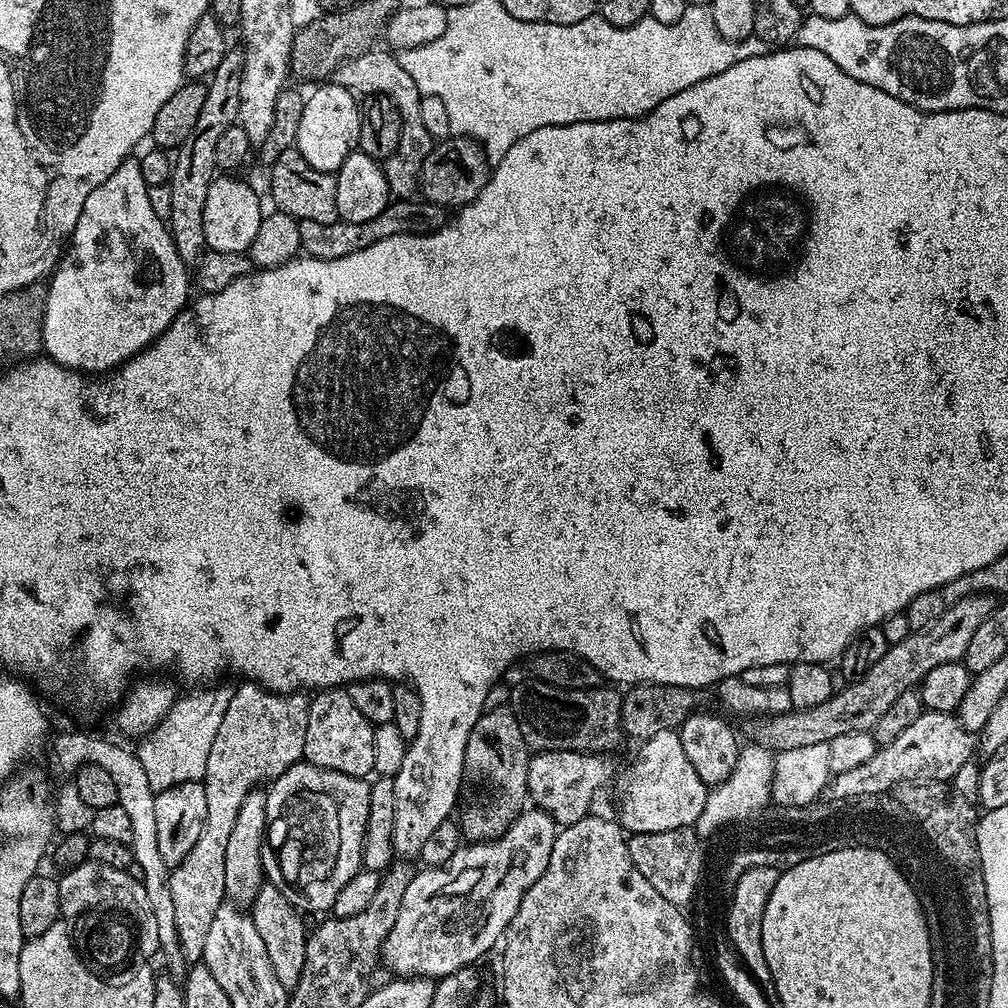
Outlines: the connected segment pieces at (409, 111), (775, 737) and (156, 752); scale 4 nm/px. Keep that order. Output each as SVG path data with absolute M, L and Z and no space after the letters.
M373 50L361 56L343 60L336 67L334 80L342 87L349 88L353 94L361 94L360 92L383 94L394 102L402 118L402 134L398 138L398 146L383 161L382 167L386 174L389 193L396 198L412 198L417 195L420 186L422 162L426 162L426 158L431 154L434 141L426 130L426 126L422 126L422 117L418 111L421 95L418 86L414 86L414 78L410 78L410 74L402 70L399 59L391 51L380 51Z
M973 594L954 602L933 624L909 632L906 638L902 638L902 642L890 644L886 654L882 654L882 658L878 658L878 662L874 662L874 666L870 666L870 670L866 670L863 678L845 683L843 685L845 688L841 692L840 689L833 691L832 697L826 702L813 708L797 708L777 716L745 719L743 724L744 732L748 735L747 739L753 744L767 748L773 754L779 754L784 751L792 751L795 748L814 746L816 743L828 744L842 734L871 732L872 727L878 722L878 718L882 718L882 714L886 714L886 710L890 710L890 706L894 706L894 702L898 702L898 694L913 691L924 681L926 674L930 674L930 670L934 670L934 666L946 666L946 662L959 664L963 661L966 646L970 646L970 638L974 635L974 630L978 630L978 626L982 626L984 619L996 608L997 601L991 600L988 596L991 595Z
M219 684L188 690L192 692L185 696L177 695L162 722L149 730L147 736L137 743L140 745L135 745L136 757L138 762L142 762L142 770L146 770L146 778L150 778L153 792L161 792L182 782L203 781L206 758L210 758L210 746L214 746L218 726L222 726L222 718L226 718L226 709L230 707L233 693L231 687Z

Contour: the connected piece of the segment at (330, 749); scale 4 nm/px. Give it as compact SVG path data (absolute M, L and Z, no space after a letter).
M343 687L321 688L308 702L304 760L326 770L338 770L351 776L371 777L375 733L373 724L362 718L362 713L354 707L354 701L348 691Z

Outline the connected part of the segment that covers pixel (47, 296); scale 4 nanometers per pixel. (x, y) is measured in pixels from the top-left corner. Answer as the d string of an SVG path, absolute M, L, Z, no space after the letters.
M129 158L120 163L118 170L114 170L114 174L110 174L110 178L106 178L106 182L102 182L102 186L98 186L98 190L90 193L90 198L86 198L86 206L82 206L82 214L78 214L78 222L67 241L66 251L61 255L51 273L44 293L44 317L40 326L40 342L43 355L54 361L55 364L60 364L64 368L71 368L74 372L107 374L126 363L132 356L139 354L143 348L149 348L170 327L176 315L189 303L189 265L185 264L184 259L178 254L172 241L172 233L168 231L167 223L160 220L158 214L154 214L154 206L150 206L149 187L146 178L143 177L141 161L136 158Z

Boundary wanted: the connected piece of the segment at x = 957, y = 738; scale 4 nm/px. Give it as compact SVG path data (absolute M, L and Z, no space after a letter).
M925 710L921 712L918 722L914 722L914 726L906 726L906 730L902 730L902 734L898 734L892 744L879 747L870 762L864 762L854 772L839 773L839 778L845 790L861 791L866 798L880 796L884 791L887 793L890 786L909 777L922 778L934 774L959 777L960 771L967 766L968 759L972 756L972 748L974 752L973 733L967 732L955 715L943 716L939 712Z

